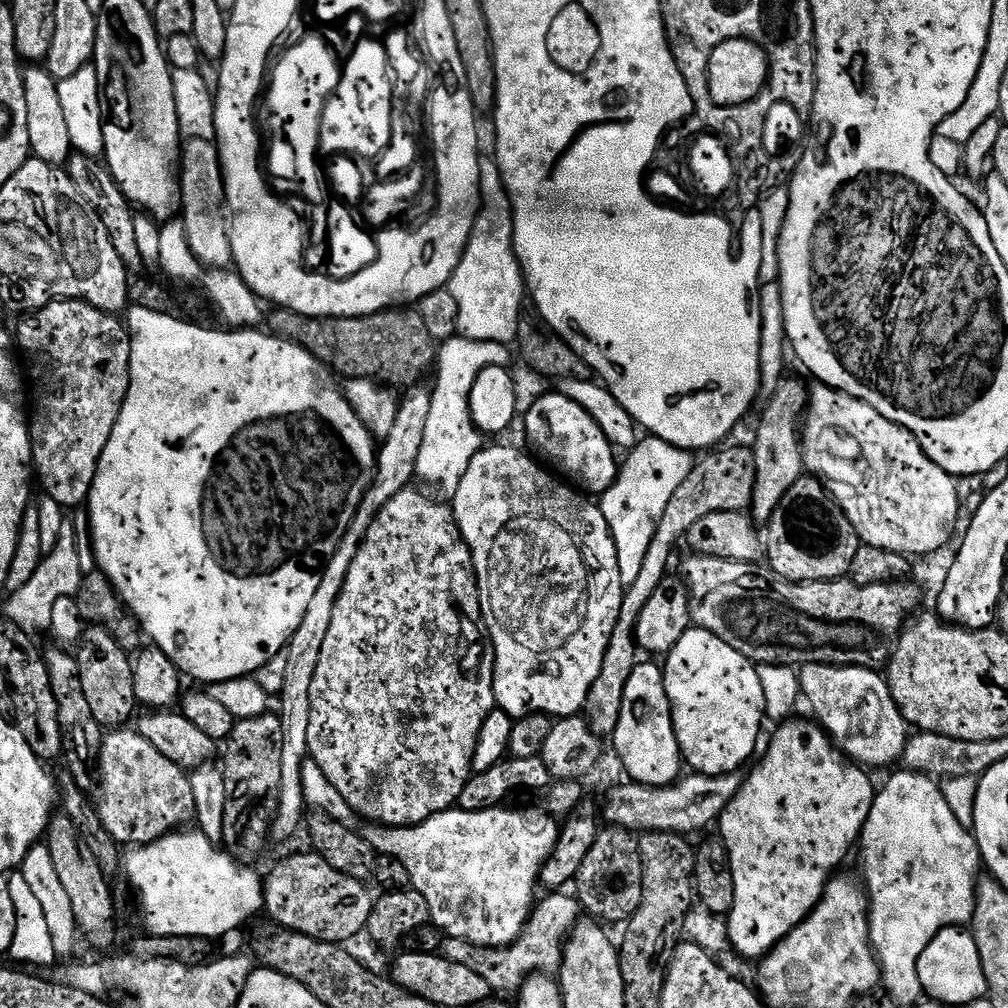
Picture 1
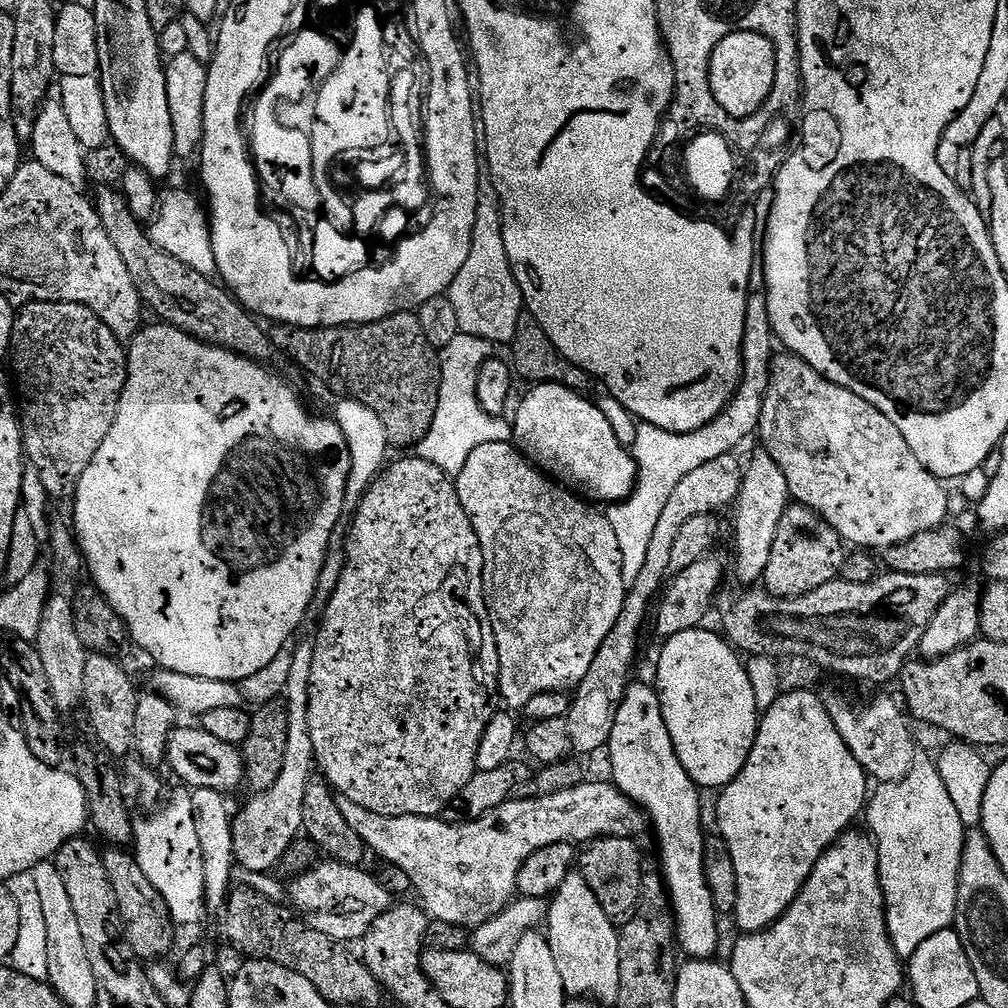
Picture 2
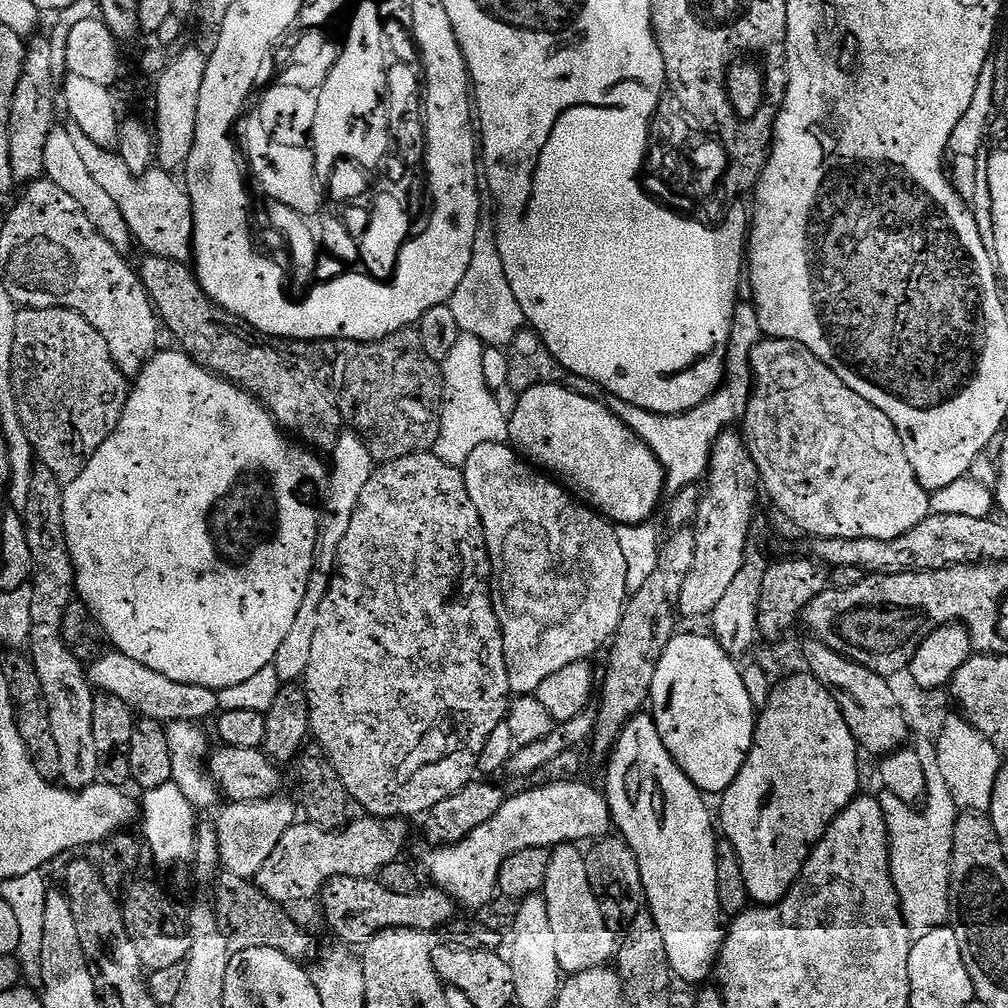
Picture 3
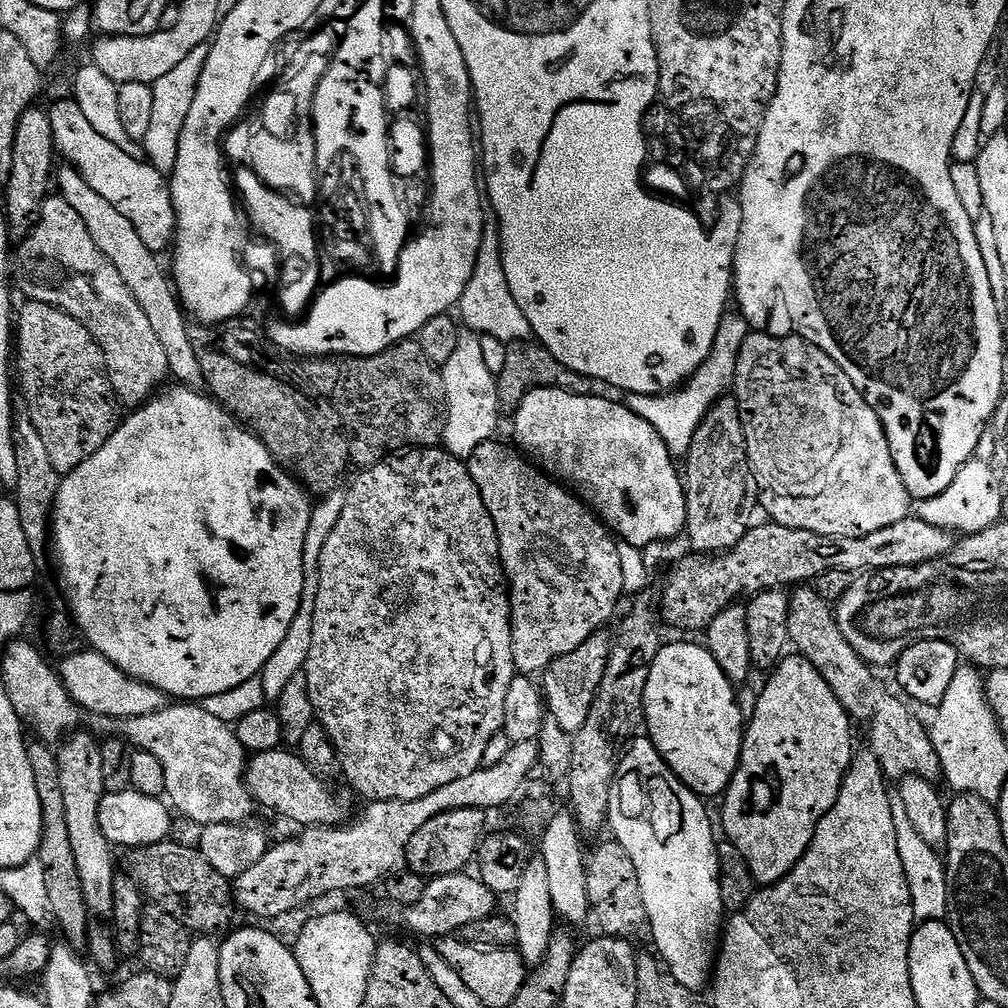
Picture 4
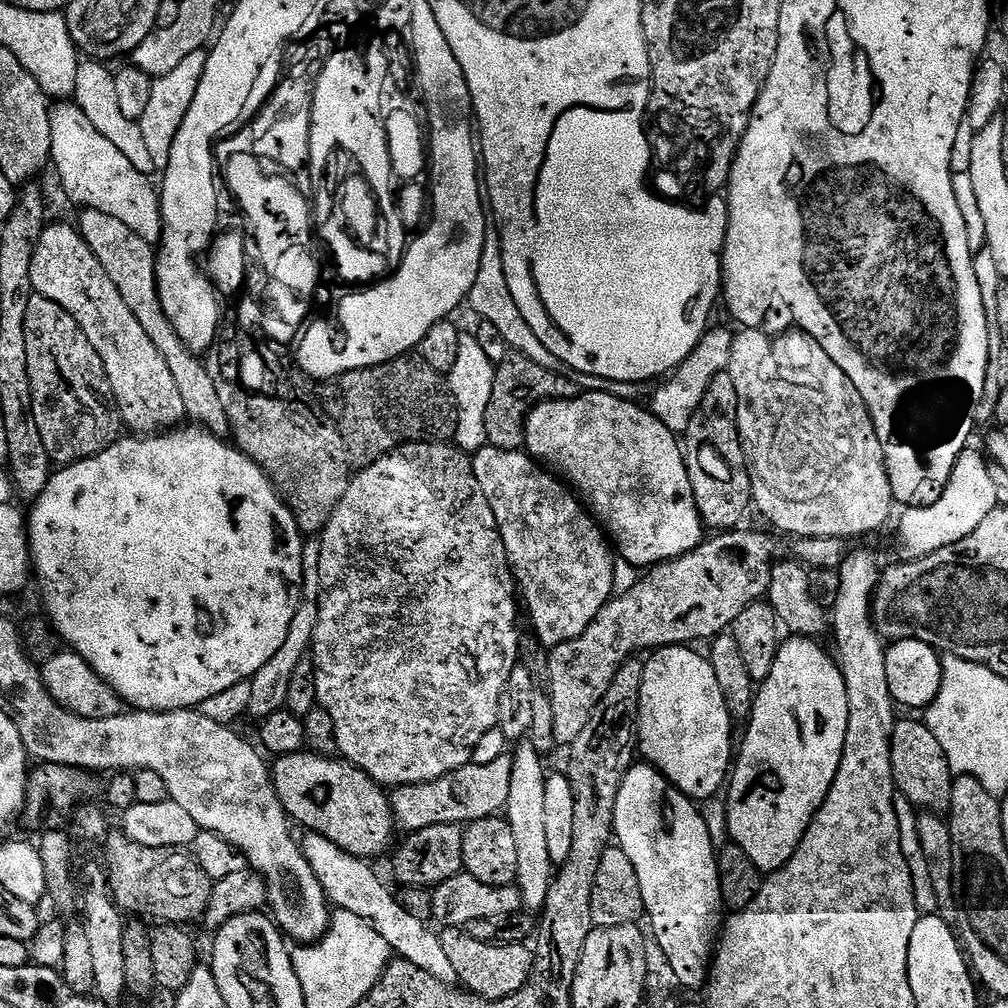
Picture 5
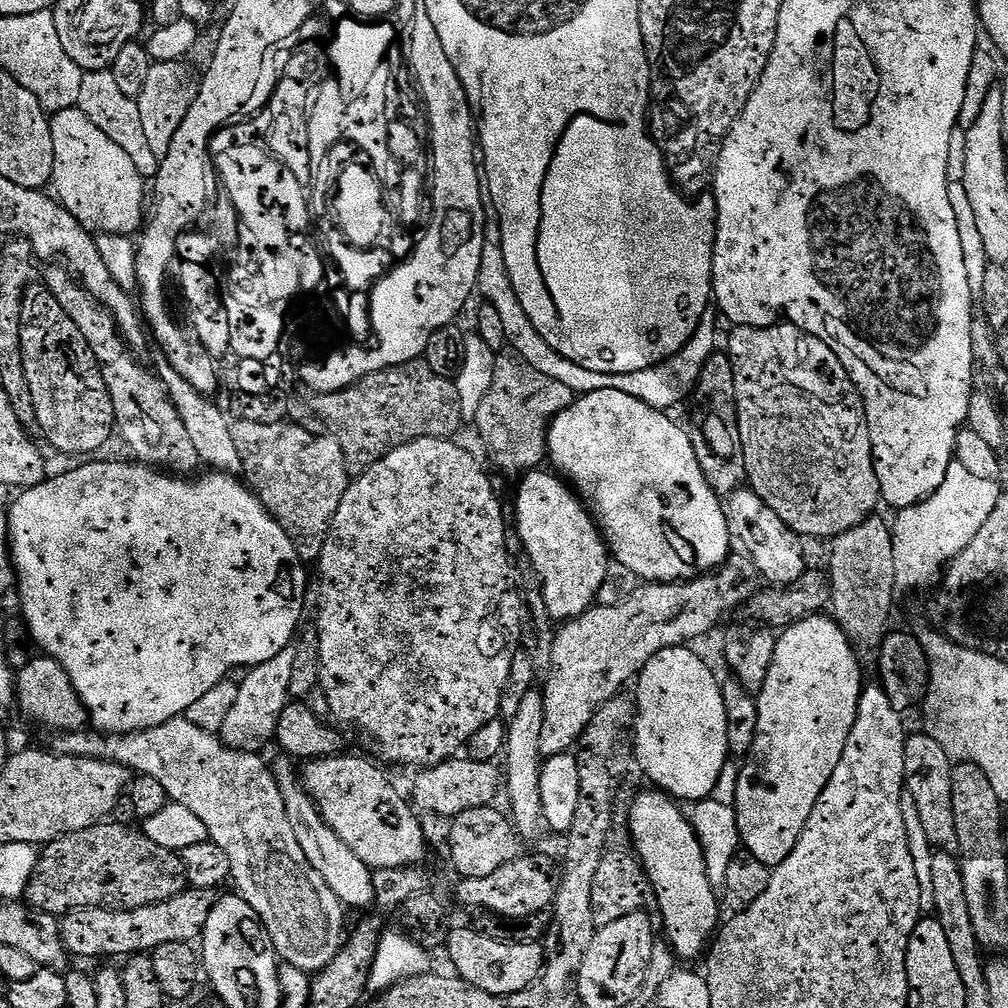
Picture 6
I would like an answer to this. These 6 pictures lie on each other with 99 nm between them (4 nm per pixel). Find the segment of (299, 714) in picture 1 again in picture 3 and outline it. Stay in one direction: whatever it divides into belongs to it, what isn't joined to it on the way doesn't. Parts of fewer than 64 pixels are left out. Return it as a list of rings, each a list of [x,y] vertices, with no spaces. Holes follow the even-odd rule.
[[[277,794],[265,800],[231,802],[223,805],[220,817],[214,820],[217,832],[218,854],[223,871],[238,874],[238,878],[252,880],[262,870],[266,858],[274,851],[274,846],[282,842],[282,834],[297,823],[298,804],[295,799],[287,800],[284,794]]]

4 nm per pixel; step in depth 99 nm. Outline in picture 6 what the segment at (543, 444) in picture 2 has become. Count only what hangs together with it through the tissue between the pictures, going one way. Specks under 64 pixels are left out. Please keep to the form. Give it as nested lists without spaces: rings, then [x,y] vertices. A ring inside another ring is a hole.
[[[594,390],[573,399],[569,408],[562,410],[552,419],[552,427],[548,430],[548,456],[550,464],[551,460],[553,464],[551,467],[565,481],[570,482],[577,493],[583,494],[588,488],[593,502],[596,503],[594,519],[604,537],[604,543],[608,545],[611,559],[622,562],[622,566],[626,566],[626,570],[633,572],[641,581],[662,584],[670,584],[677,580],[695,580],[705,572],[717,571],[730,555],[728,547],[733,547],[734,544],[734,537],[728,530],[728,514],[725,505],[710,486],[710,482],[706,482],[706,474],[702,474],[702,466],[698,466],[698,454],[694,454],[689,429],[685,425],[683,428],[682,425],[675,424],[668,416],[671,415],[667,411],[646,406],[646,402],[638,398],[630,398],[630,394],[622,394],[622,390]]]

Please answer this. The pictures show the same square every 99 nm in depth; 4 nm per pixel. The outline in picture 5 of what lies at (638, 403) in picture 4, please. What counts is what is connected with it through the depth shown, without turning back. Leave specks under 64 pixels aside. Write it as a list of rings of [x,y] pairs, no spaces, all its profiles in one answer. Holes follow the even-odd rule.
[[[709,327],[696,349],[690,354],[690,358],[686,358],[686,362],[671,373],[659,385],[661,388],[653,394],[650,410],[670,431],[677,434],[687,433],[690,422],[702,402],[702,397],[706,395],[706,386],[714,382],[719,372],[728,370],[733,335],[733,329]]]

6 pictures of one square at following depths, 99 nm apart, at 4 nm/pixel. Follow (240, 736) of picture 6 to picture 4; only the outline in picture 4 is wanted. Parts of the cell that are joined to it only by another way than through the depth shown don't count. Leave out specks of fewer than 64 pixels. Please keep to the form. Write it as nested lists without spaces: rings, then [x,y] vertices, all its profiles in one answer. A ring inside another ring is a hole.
[[[333,490],[313,503],[310,514],[310,530],[306,530],[306,546],[302,554],[304,585],[302,586],[298,614],[294,614],[294,622],[290,622],[290,630],[286,630],[286,638],[282,638],[282,646],[278,646],[278,650],[274,650],[274,654],[270,654],[266,666],[258,677],[262,684],[265,701],[274,702],[277,700],[282,694],[282,690],[286,690],[290,678],[294,678],[294,674],[302,672],[304,664],[310,658],[310,646],[314,642],[314,602],[318,598],[318,574],[320,573],[322,546],[326,546],[326,538],[330,538],[334,526],[338,526],[338,518],[342,518],[344,497],[343,491]]]

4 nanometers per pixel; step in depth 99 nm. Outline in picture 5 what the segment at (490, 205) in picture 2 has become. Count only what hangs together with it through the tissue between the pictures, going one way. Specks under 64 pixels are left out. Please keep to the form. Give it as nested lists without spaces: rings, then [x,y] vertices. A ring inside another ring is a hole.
[[[489,222],[486,226],[486,242],[482,246],[482,262],[478,266],[478,278],[474,278],[474,286],[470,290],[467,303],[477,312],[480,320],[491,322],[506,338],[509,349],[514,352],[521,352],[526,358],[538,362],[538,366],[559,369],[560,360],[538,342],[534,330],[526,326],[526,318],[522,318],[522,310],[514,303],[510,295],[510,286],[506,286],[506,266],[502,262],[502,246],[500,245],[500,229],[495,223]]]

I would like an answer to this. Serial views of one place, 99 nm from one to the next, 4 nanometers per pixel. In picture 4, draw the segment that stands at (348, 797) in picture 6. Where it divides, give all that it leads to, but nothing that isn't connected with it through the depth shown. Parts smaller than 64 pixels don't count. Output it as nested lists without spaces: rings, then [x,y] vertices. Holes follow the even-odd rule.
[[[295,751],[255,753],[244,769],[244,784],[261,809],[273,808],[282,819],[293,820],[299,826],[335,828],[349,819],[347,798],[335,792],[325,777],[310,771]]]

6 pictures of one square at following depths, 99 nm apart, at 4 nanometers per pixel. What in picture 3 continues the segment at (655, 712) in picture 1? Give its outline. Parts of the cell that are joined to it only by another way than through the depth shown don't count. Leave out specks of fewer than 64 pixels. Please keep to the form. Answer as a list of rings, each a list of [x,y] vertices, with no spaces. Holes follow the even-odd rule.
[[[637,714],[628,721],[606,763],[608,809],[612,812],[612,822],[619,835],[623,836],[638,858],[646,908],[647,911],[652,911],[651,923],[658,930],[658,934],[662,934],[671,975],[677,981],[685,980],[688,984],[703,985],[713,979],[720,948],[724,945],[725,933],[722,924],[720,928],[722,913],[718,902],[718,832],[714,827],[713,813],[712,816],[708,813],[708,804],[704,801],[707,799],[700,789],[694,787],[690,778],[686,778],[684,771],[672,761],[672,755],[666,750],[658,734],[658,726],[653,722],[651,715]]]

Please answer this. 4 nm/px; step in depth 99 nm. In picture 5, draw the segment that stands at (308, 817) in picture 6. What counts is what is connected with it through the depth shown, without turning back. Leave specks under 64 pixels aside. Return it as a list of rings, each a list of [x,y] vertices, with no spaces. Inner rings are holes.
[[[305,831],[303,835],[302,847],[306,862],[310,862],[324,895],[336,908],[346,910],[350,914],[358,914],[362,922],[374,926],[374,930],[378,930],[378,934],[386,938],[386,942],[399,959],[414,962],[418,970],[426,970],[426,974],[434,974],[438,982],[453,986],[460,984],[458,974],[454,974],[454,966],[446,955],[446,950],[442,950],[439,935],[435,931],[432,933],[425,921],[414,918],[414,914],[406,914],[406,910],[402,910],[393,889],[388,889],[376,877],[376,872],[368,865],[371,863],[367,859],[343,852],[337,844],[330,842],[330,838],[317,832]]]

